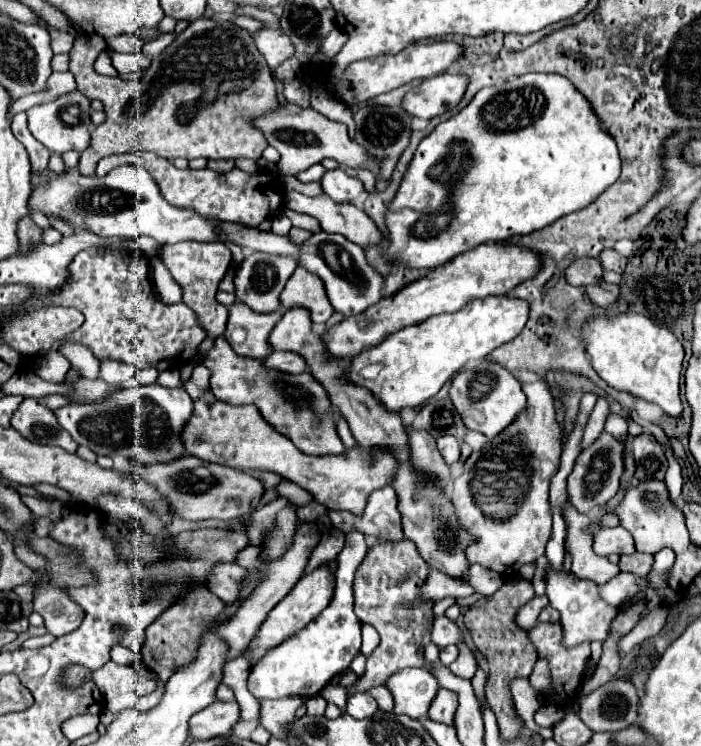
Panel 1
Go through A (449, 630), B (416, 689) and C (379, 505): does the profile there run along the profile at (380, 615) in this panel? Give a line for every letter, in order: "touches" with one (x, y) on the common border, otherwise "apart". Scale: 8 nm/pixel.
A: touches (431, 630)
B: touches (403, 669)
C: touches (388, 541)

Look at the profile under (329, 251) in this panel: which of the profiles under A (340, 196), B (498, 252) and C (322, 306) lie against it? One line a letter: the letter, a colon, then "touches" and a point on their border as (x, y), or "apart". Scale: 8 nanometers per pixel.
A: apart
B: touches (363, 311)
C: touches (322, 282)

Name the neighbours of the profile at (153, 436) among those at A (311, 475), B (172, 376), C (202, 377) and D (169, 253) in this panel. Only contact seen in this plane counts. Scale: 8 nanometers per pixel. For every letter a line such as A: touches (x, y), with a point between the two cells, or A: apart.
A: touches (185, 426)
B: touches (168, 387)
C: touches (187, 393)
D: apart

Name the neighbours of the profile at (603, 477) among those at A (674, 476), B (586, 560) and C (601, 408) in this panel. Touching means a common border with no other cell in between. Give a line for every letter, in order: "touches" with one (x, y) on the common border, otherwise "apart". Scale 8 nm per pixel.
A: apart
B: touches (575, 508)
C: touches (593, 441)

